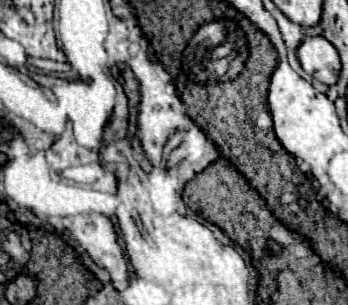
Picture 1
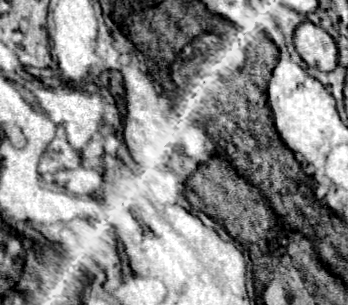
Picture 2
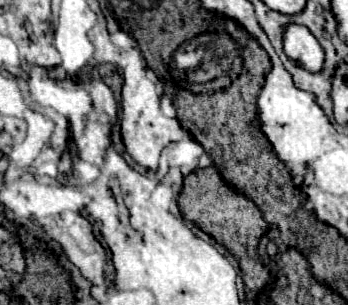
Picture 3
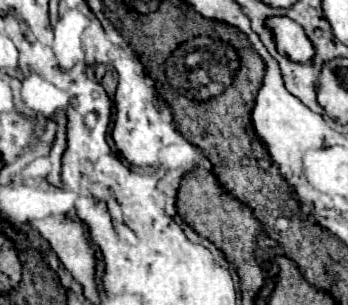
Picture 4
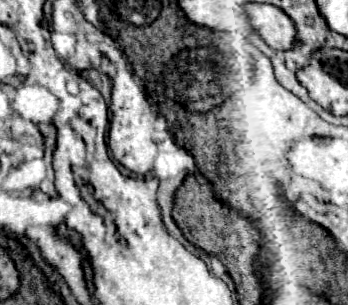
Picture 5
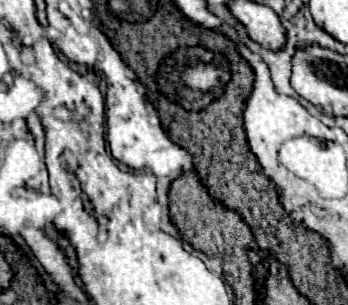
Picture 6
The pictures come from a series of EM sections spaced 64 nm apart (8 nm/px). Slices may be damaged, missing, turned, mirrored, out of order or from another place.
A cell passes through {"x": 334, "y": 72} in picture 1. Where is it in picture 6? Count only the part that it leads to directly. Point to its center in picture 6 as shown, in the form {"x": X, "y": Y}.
{"x": 262, "y": 25}

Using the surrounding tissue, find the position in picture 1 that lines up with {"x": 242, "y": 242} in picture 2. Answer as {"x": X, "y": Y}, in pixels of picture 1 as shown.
{"x": 238, "y": 249}

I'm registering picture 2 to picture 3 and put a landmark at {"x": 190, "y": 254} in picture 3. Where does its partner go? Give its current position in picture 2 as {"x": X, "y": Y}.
{"x": 194, "y": 247}

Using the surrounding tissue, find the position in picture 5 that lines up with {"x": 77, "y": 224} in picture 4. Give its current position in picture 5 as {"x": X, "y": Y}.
{"x": 78, "y": 230}

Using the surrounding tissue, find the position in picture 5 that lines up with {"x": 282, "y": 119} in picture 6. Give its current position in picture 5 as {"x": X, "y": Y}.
{"x": 280, "y": 113}

